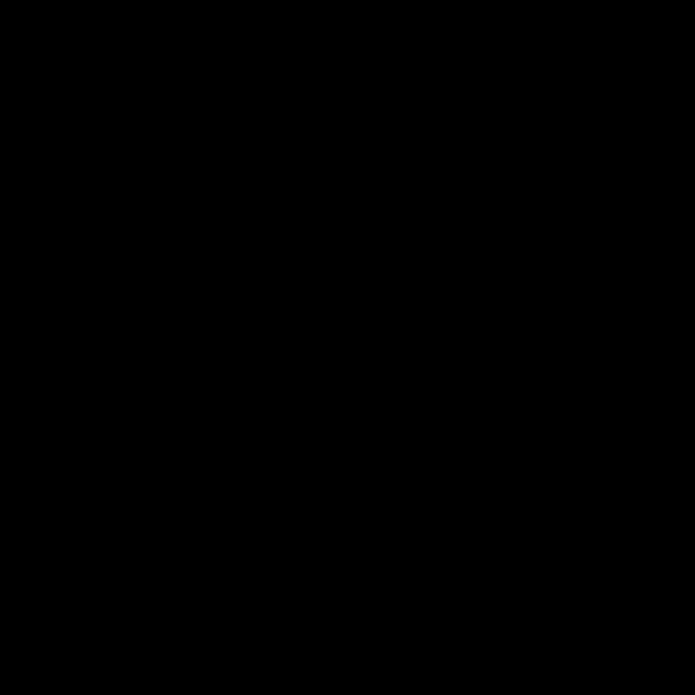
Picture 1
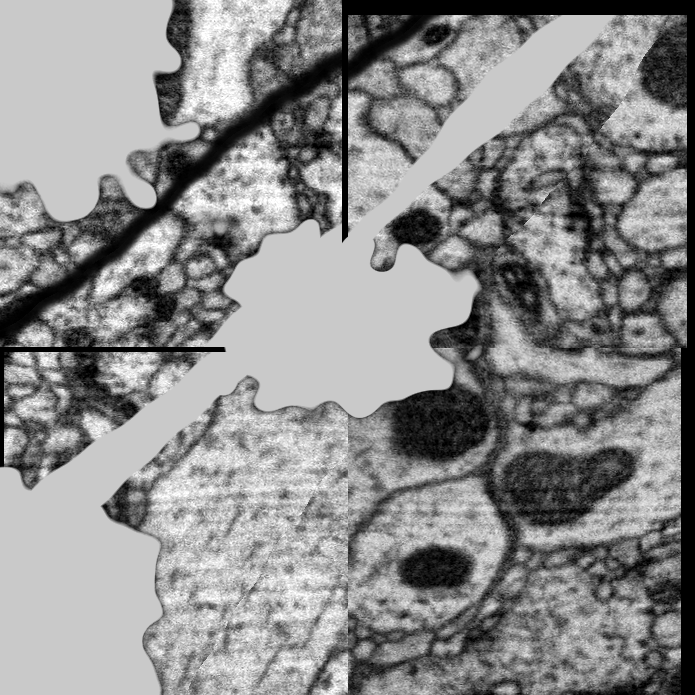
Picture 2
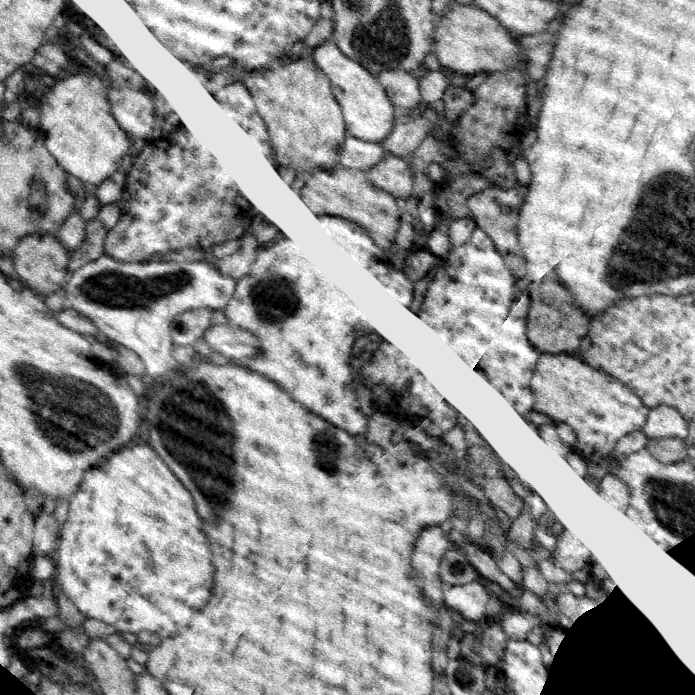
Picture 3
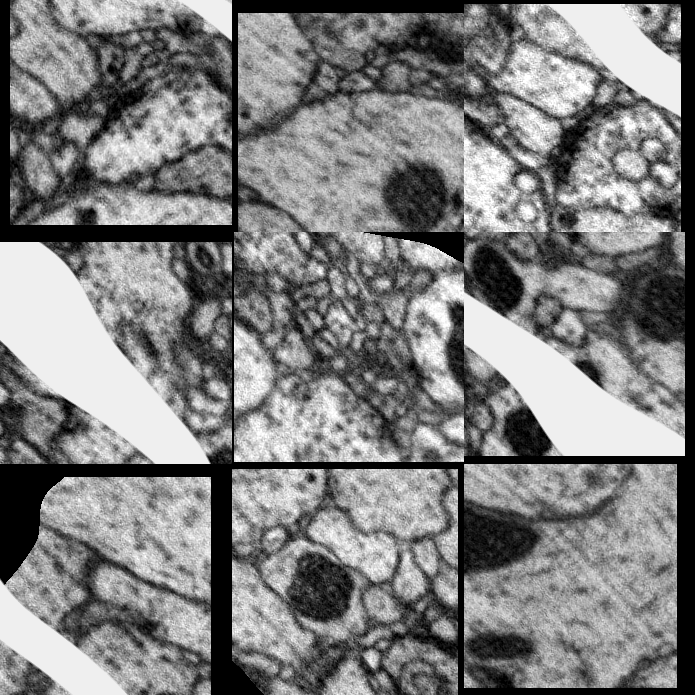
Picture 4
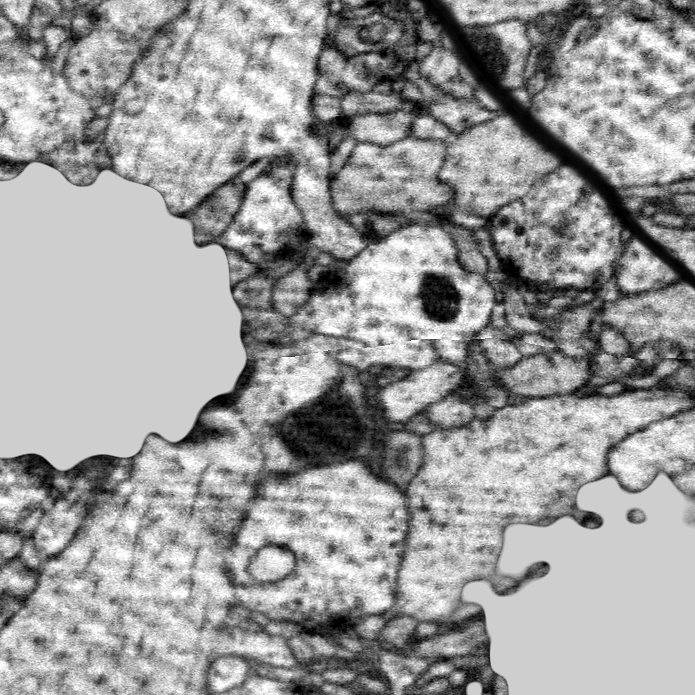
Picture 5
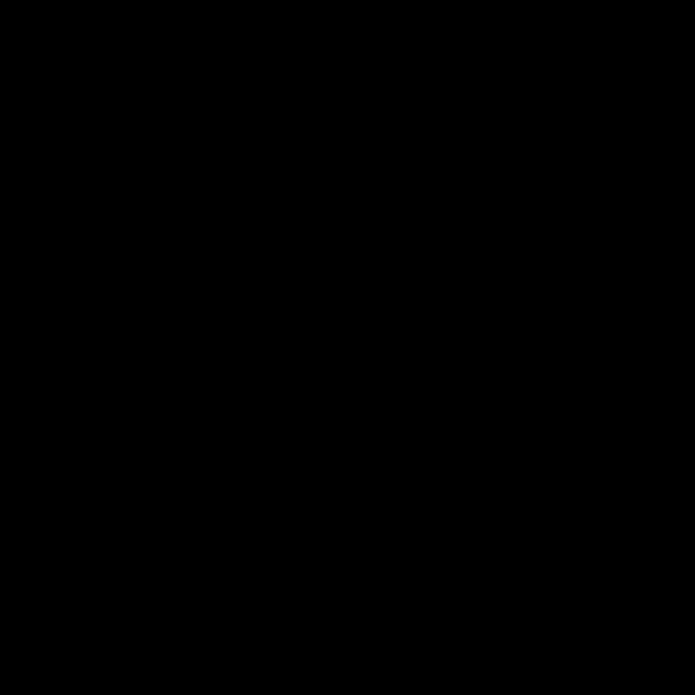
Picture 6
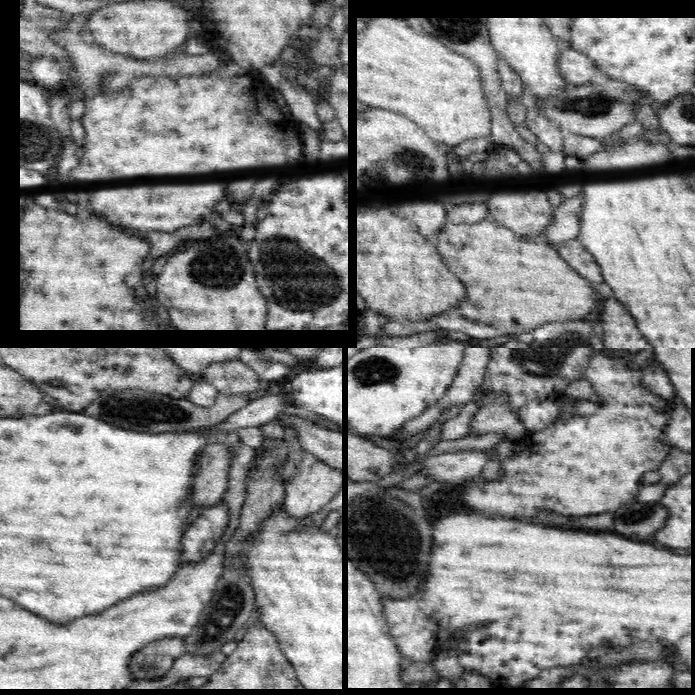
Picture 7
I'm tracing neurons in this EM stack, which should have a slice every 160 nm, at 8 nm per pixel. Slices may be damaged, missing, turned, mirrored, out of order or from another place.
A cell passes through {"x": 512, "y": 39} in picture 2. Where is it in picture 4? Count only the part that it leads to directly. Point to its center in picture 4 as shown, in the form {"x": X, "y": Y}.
{"x": 408, "y": 502}

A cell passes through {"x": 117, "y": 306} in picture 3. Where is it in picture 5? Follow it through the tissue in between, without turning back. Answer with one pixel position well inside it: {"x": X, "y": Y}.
{"x": 400, "y": 400}

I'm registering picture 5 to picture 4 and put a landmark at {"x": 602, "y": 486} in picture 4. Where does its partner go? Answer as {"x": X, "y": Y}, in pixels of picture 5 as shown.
{"x": 265, "y": 556}

